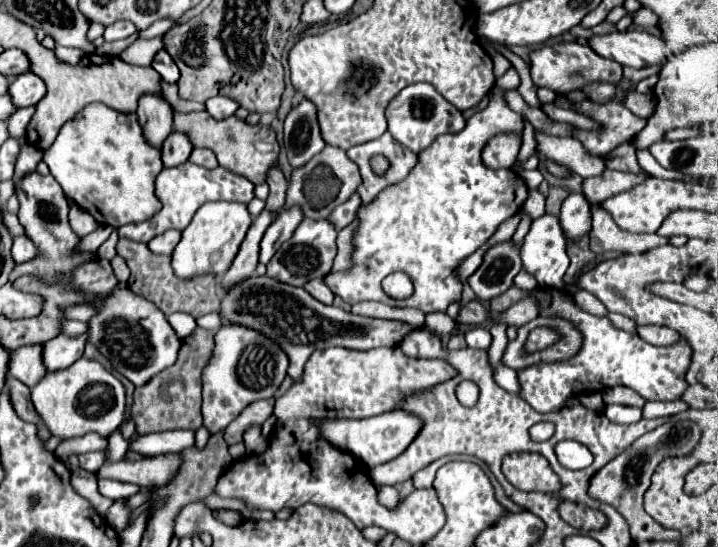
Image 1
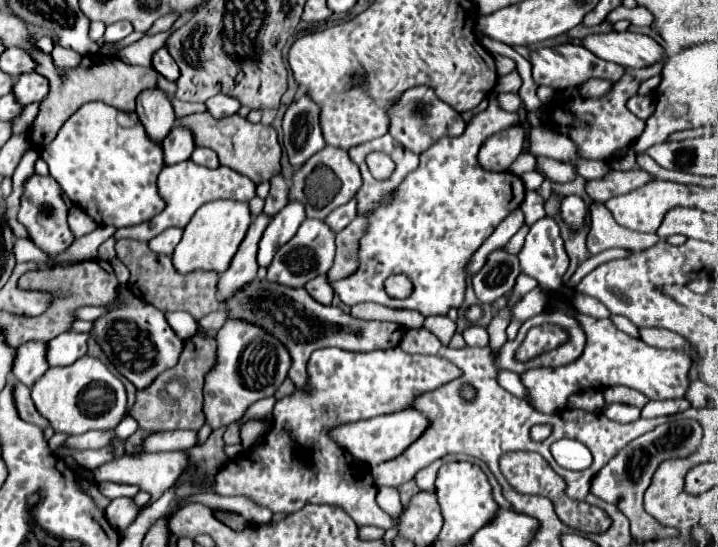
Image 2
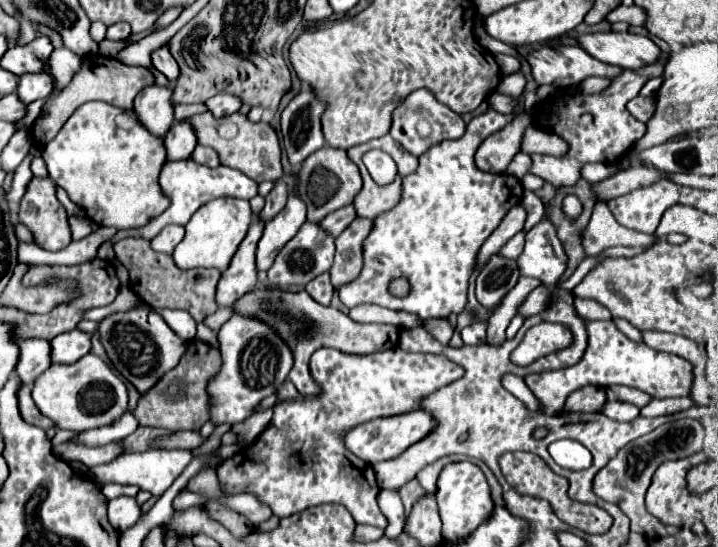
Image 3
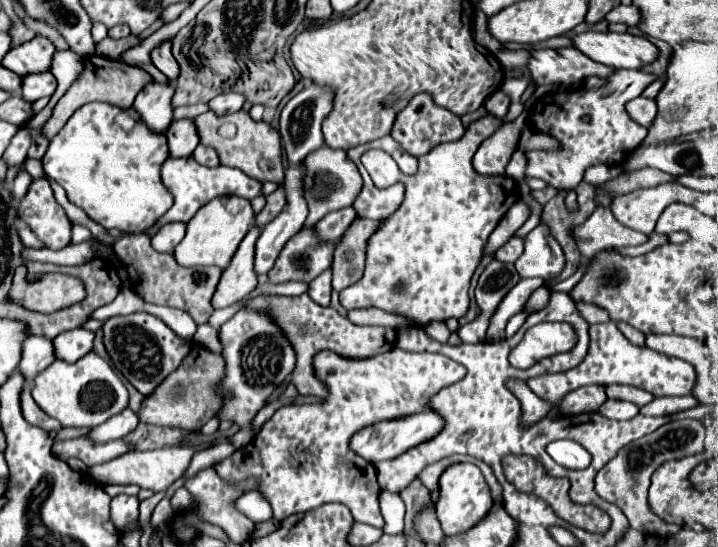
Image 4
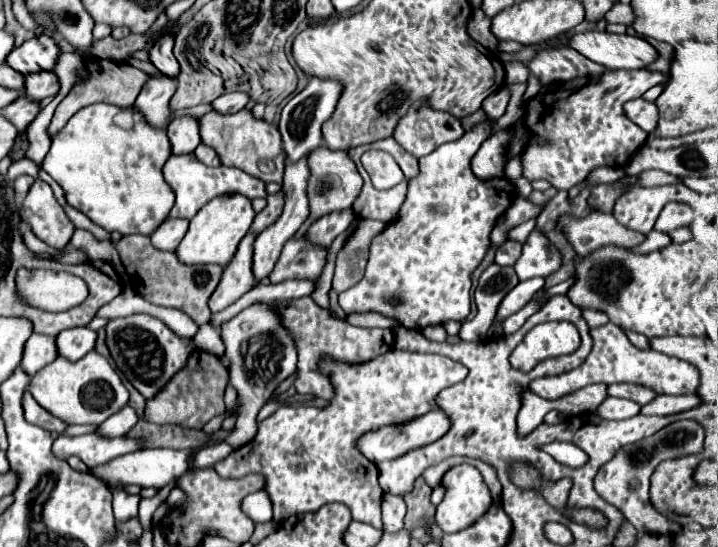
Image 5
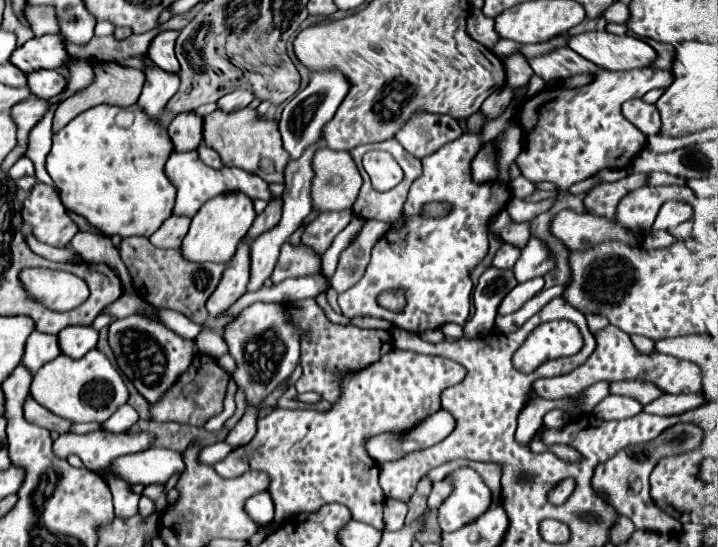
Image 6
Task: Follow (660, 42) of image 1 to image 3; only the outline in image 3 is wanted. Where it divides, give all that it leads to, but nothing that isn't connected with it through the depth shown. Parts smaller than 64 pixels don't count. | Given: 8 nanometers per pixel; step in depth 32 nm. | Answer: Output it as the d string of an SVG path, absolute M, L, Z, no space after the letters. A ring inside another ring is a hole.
M630 32L584 34L578 38L578 44L598 60L628 70L638 70L642 66L654 64L662 54L660 46L652 42L648 36L630 34Z

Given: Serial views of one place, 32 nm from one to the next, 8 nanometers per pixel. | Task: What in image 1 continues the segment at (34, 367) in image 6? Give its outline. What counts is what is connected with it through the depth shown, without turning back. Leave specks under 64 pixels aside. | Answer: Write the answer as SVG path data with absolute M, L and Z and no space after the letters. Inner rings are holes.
M32 344L14 350L10 354L8 374L24 382L28 388L34 388L46 376L46 368L40 360L40 352L42 352L42 344Z

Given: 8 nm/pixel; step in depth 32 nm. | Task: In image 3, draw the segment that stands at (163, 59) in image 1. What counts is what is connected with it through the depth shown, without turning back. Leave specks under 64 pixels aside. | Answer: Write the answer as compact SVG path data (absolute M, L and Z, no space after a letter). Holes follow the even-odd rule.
M162 46L158 48L154 54L152 54L152 64L158 72L162 72L168 80L176 80L178 78L178 64L176 60L172 58L172 54L168 52L168 46Z

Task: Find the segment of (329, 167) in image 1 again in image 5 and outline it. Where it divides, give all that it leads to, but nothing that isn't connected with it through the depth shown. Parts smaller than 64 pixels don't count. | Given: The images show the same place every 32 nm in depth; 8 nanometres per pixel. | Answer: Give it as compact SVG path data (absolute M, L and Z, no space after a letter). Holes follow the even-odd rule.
M320 146L320 148L316 148L316 152L312 152L308 156L308 168L310 168L310 178L308 178L310 216L308 216L306 224L302 224L294 238L303 236L308 230L308 226L312 226L312 222L322 218L324 214L328 214L332 210L350 208L362 188L362 176L346 152L336 152L336 150L330 150L328 146Z

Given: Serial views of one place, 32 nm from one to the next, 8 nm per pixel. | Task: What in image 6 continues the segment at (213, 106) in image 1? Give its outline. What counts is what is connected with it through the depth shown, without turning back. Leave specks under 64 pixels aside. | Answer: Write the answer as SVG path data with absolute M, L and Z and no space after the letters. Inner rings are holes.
M236 90L236 92L230 92L228 96L222 96L216 104L222 112L236 112L236 110L242 110L244 106L248 106L252 100L254 100L252 92Z

